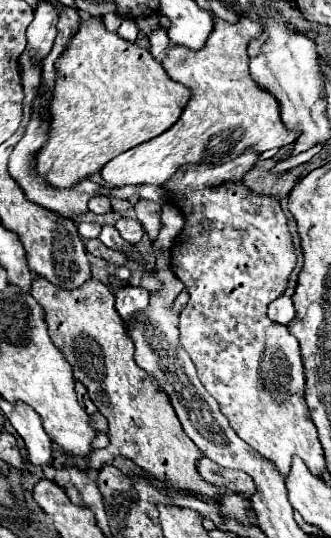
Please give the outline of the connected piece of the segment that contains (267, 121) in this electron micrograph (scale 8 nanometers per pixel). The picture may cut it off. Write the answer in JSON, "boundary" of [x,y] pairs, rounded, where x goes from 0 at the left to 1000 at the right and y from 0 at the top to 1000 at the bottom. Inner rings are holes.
{"boundary":[[[647,33],[647,56],[616,93],[586,97],[556,86],[520,86],[489,123],[526,152],[580,167],[580,182],[520,242],[502,242],[483,257],[459,257],[435,271],[411,271],[411,279],[350,290],[302,320],[308,335],[338,349],[417,342],[495,346],[562,305],[671,305],[743,279],[798,283],[882,268],[906,249],[858,238],[834,186],[785,167],[749,134],[743,89],[785,63],[792,45],[755,33],[725,33],[719,45]]]}

